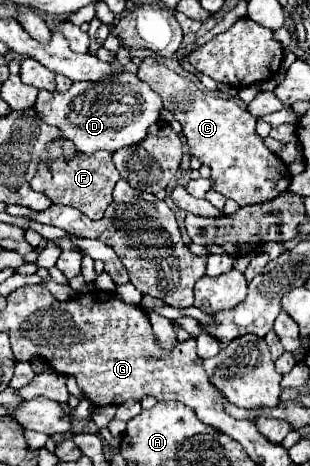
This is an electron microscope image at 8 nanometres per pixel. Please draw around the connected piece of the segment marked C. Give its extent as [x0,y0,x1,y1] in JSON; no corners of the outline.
[138,58,288,206]

